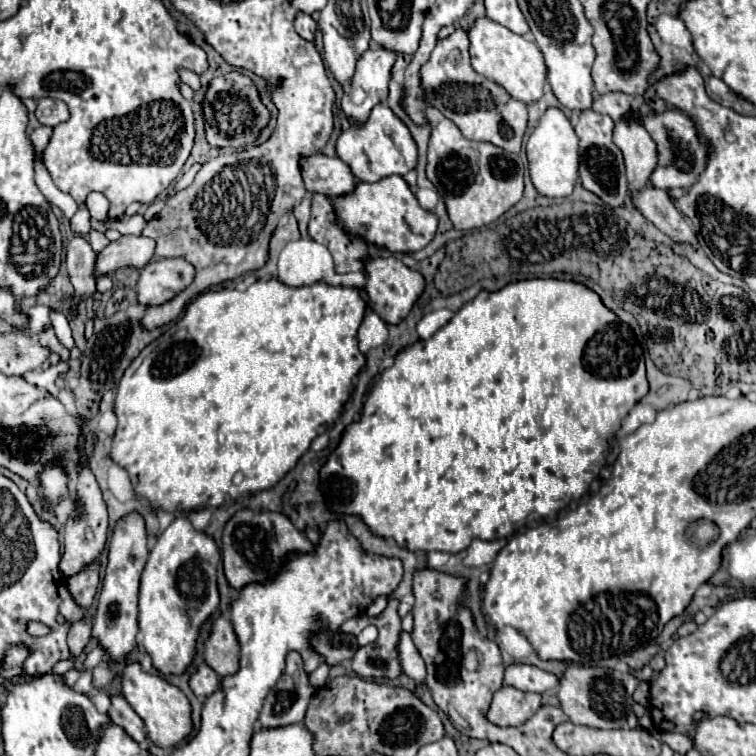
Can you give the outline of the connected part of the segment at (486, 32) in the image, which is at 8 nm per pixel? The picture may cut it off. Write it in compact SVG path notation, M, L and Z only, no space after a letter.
M482 17L470 27L470 55L472 55L472 67L486 79L502 85L512 99L518 99L522 103L536 103L544 95L546 85L546 63L544 55L538 49L534 41L528 41L526 37L506 29L504 25L498 25L490 21L488 17Z

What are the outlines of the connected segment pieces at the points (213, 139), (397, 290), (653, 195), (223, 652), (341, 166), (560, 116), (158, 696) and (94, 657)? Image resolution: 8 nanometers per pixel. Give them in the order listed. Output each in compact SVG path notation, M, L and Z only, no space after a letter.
M230 71L210 81L202 101L202 109L204 109L206 141L218 149L226 149L226 147L238 149L252 145L260 137L260 131L270 121L270 109L262 103L254 81L238 71Z
M376 257L376 259L364 259L364 271L366 271L366 293L368 299L374 303L372 309L386 321L386 323L400 323L424 291L424 277L406 267L400 259L396 257Z
M646 187L642 191L632 193L634 207L654 223L662 233L670 235L676 243L688 243L692 249L698 249L698 241L690 223L678 213L670 195L656 187Z
M218 617L212 623L212 633L206 641L204 661L220 677L234 675L234 671L238 671L238 651L238 637L234 633L232 623L226 617Z
M316 153L302 161L302 175L310 193L320 193L330 199L348 195L356 187L356 177L350 167L338 157Z
M550 107L542 115L542 119L538 121L534 133L526 143L526 153L528 153L530 177L540 195L552 199L562 199L572 195L572 189L578 179L578 137L574 133L574 127L560 109Z
M132 663L124 669L122 693L124 693L126 701L130 703L130 707L142 717L146 731L148 731L148 739L154 745L158 745L162 749L174 747L192 733L192 709L190 709L186 695L178 687L166 683L162 677L144 673L140 663Z
M99 645L96 646L89 654L87 654L84 662L84 670L92 670L99 665L106 657L105 651Z

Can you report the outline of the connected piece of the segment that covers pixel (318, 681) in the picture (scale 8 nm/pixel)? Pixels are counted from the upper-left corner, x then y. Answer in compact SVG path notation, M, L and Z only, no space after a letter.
M320 665L316 671L312 671L308 675L308 679L310 679L312 687L322 687L328 681L328 665Z

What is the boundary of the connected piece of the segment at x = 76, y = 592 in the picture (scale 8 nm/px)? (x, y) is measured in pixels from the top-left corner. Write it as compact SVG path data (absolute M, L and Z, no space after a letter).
M88 565L78 575L68 577L68 591L82 609L90 609L98 589L98 567Z

